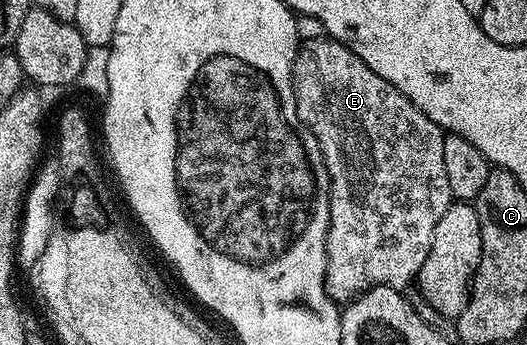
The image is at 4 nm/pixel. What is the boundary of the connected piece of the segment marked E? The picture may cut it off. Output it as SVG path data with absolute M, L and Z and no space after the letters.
M326 36L318 37L315 41L303 41L299 47L299 54L295 56L295 102L299 118L307 124L309 132L317 139L321 147L321 155L325 167L329 171L329 183L331 184L331 222L327 232L327 293L336 303L346 303L355 300L366 289L372 289L374 285L388 285L394 289L406 290L406 285L418 278L421 271L421 263L425 263L425 255L429 255L429 247L433 243L433 231L437 231L437 223L441 215L453 204L453 198L449 191L449 179L445 179L445 151L443 150L444 130L433 123L433 119L426 117L422 111L393 83L381 79L377 71L369 71L365 63L349 47L345 47L340 41L333 41Z

